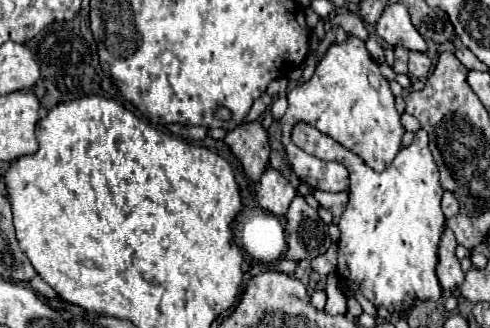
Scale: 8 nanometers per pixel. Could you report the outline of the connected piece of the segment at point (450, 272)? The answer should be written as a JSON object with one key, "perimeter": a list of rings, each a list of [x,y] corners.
{"perimeter":[[[446,225],[444,233],[440,237],[440,245],[438,245],[438,265],[436,265],[436,275],[440,279],[440,285],[446,291],[456,289],[464,281],[464,273],[460,269],[460,263],[458,263],[456,255],[454,255],[456,245],[458,243],[454,239],[452,229]]]}

